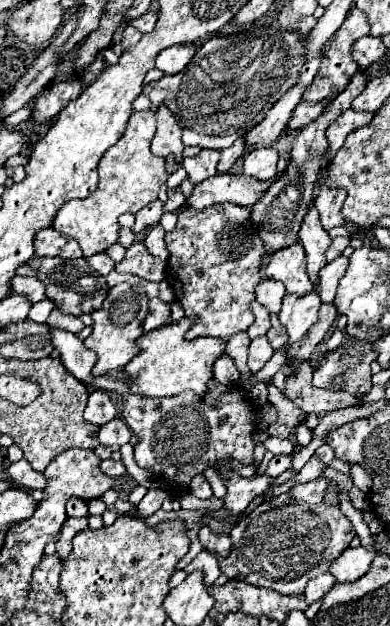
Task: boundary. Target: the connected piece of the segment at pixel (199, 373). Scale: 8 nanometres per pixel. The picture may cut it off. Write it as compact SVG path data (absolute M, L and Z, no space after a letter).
M181 318L169 326L161 326L143 334L137 340L139 354L123 368L127 374L127 386L133 394L147 398L163 398L177 396L185 390L193 390L197 396L203 396L207 390L207 382L213 378L213 362L217 356L225 352L225 340L221 338L195 338L187 340L185 332L193 320Z

